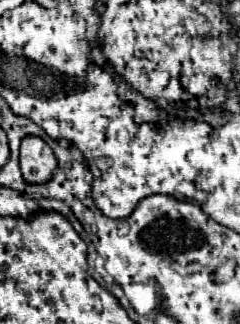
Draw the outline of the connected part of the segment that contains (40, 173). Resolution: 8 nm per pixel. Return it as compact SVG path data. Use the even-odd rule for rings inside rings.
M27 136L21 144L21 172L27 184L45 184L57 170L57 160L51 148L37 136Z

